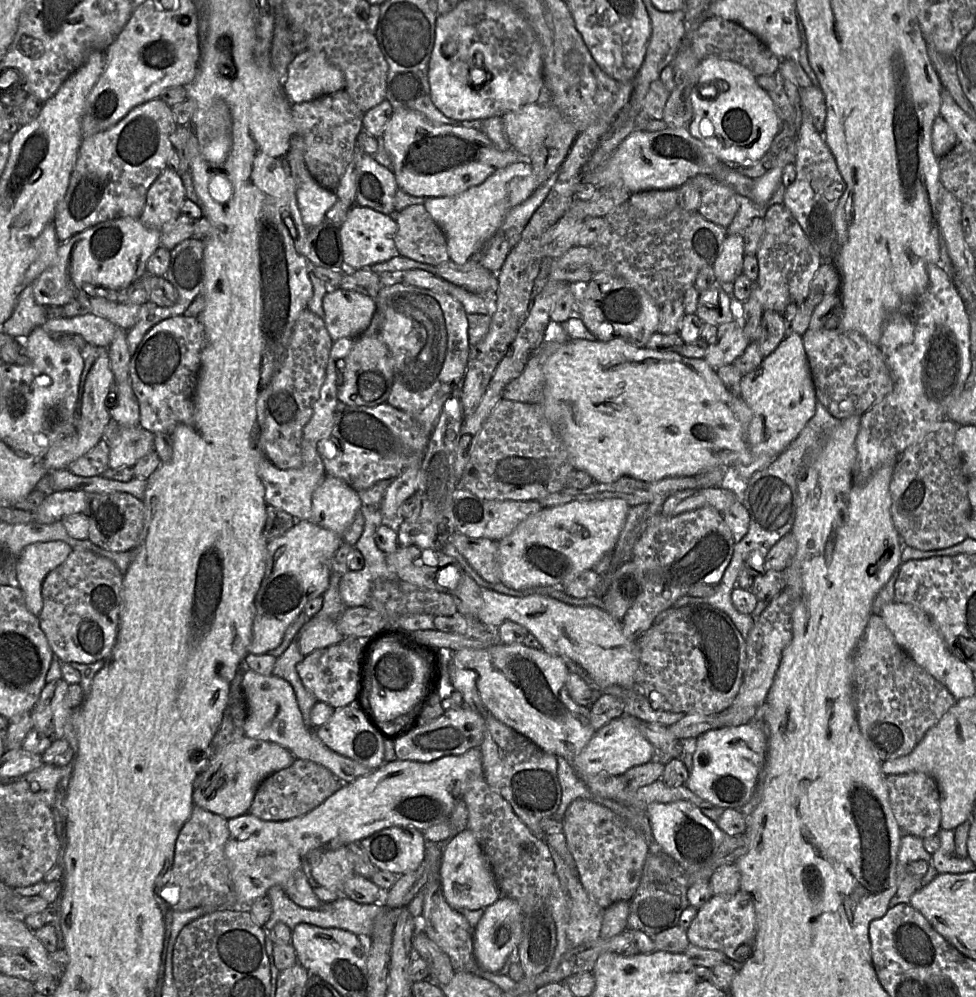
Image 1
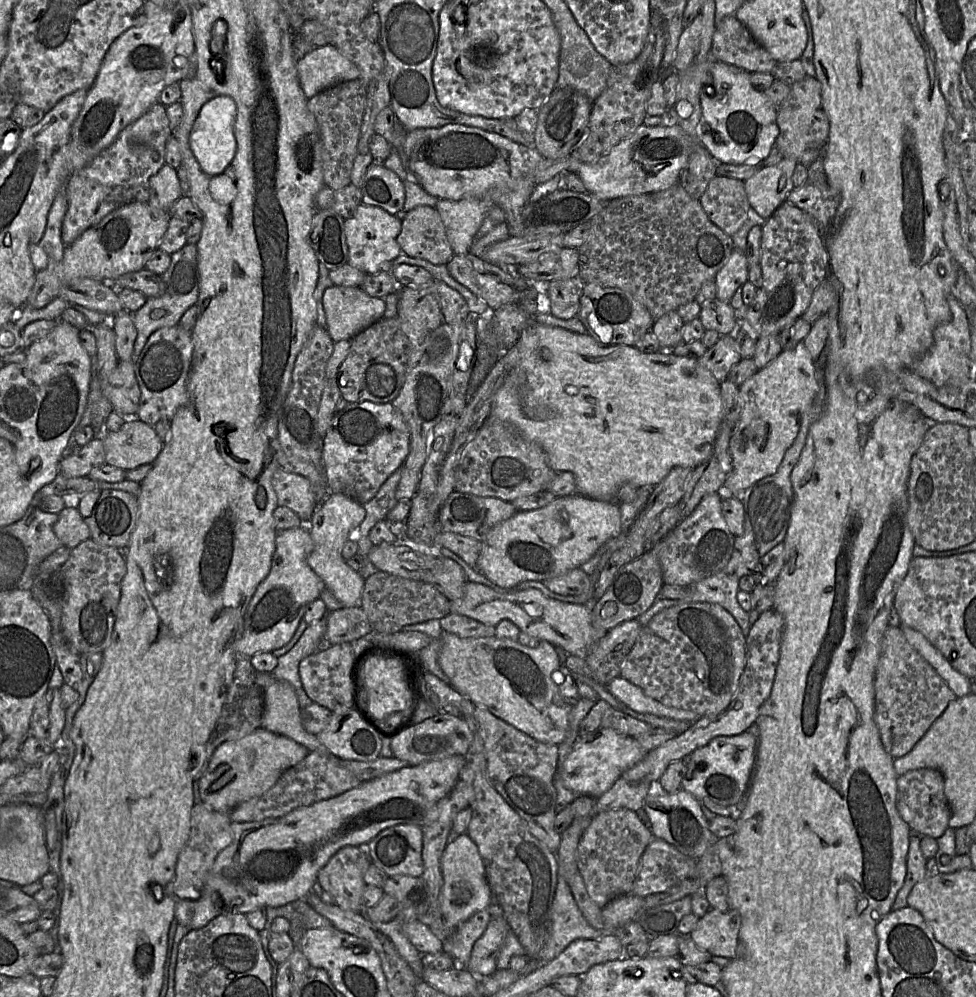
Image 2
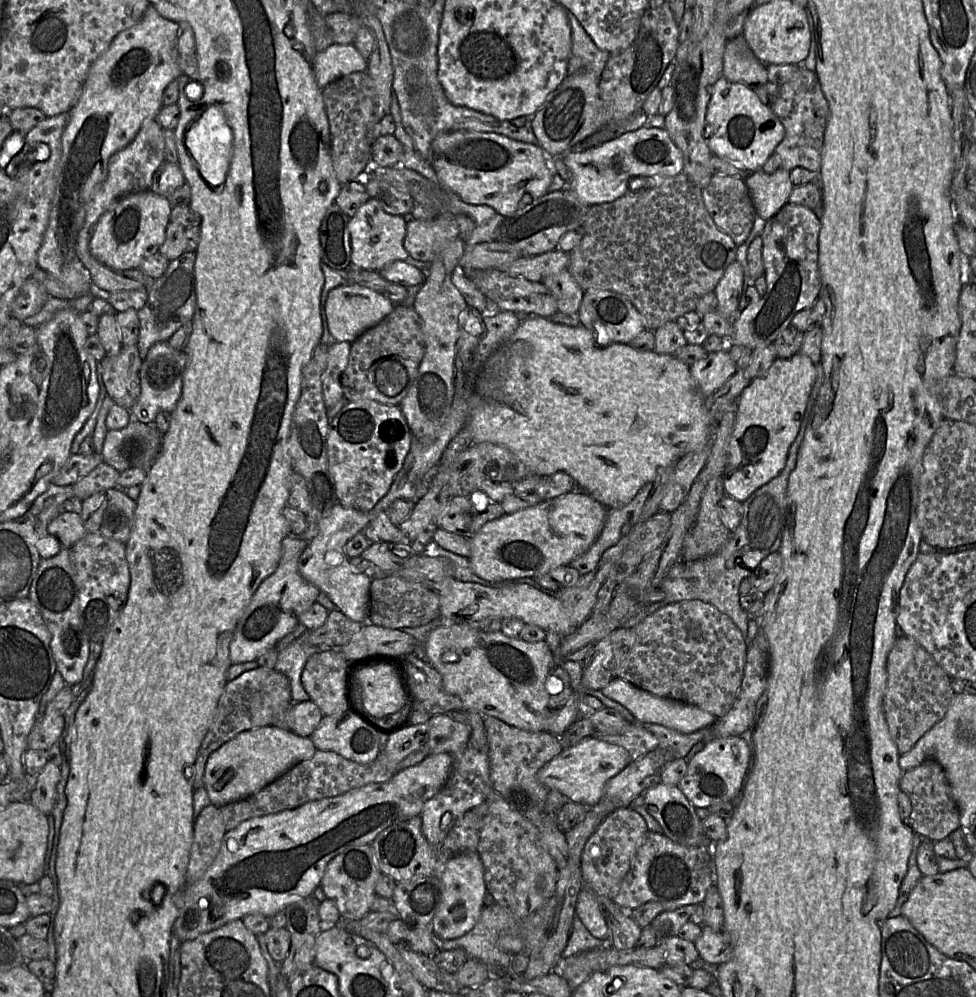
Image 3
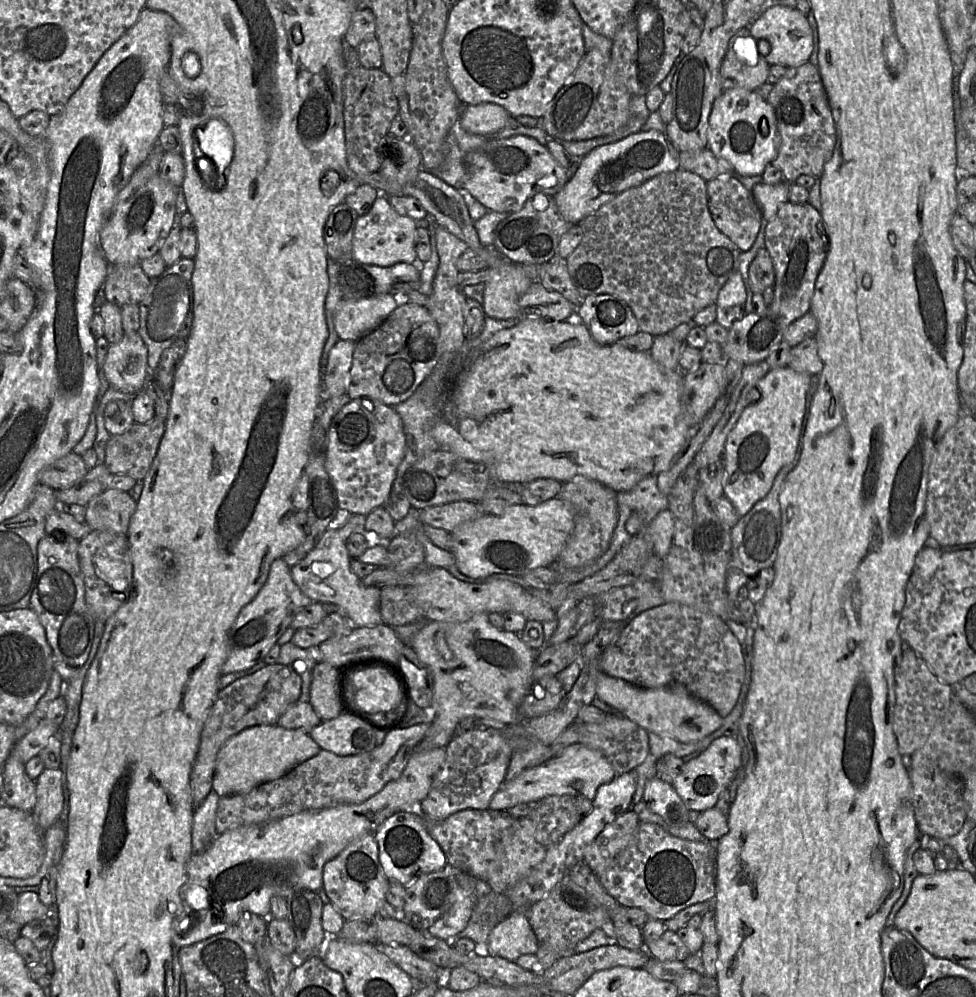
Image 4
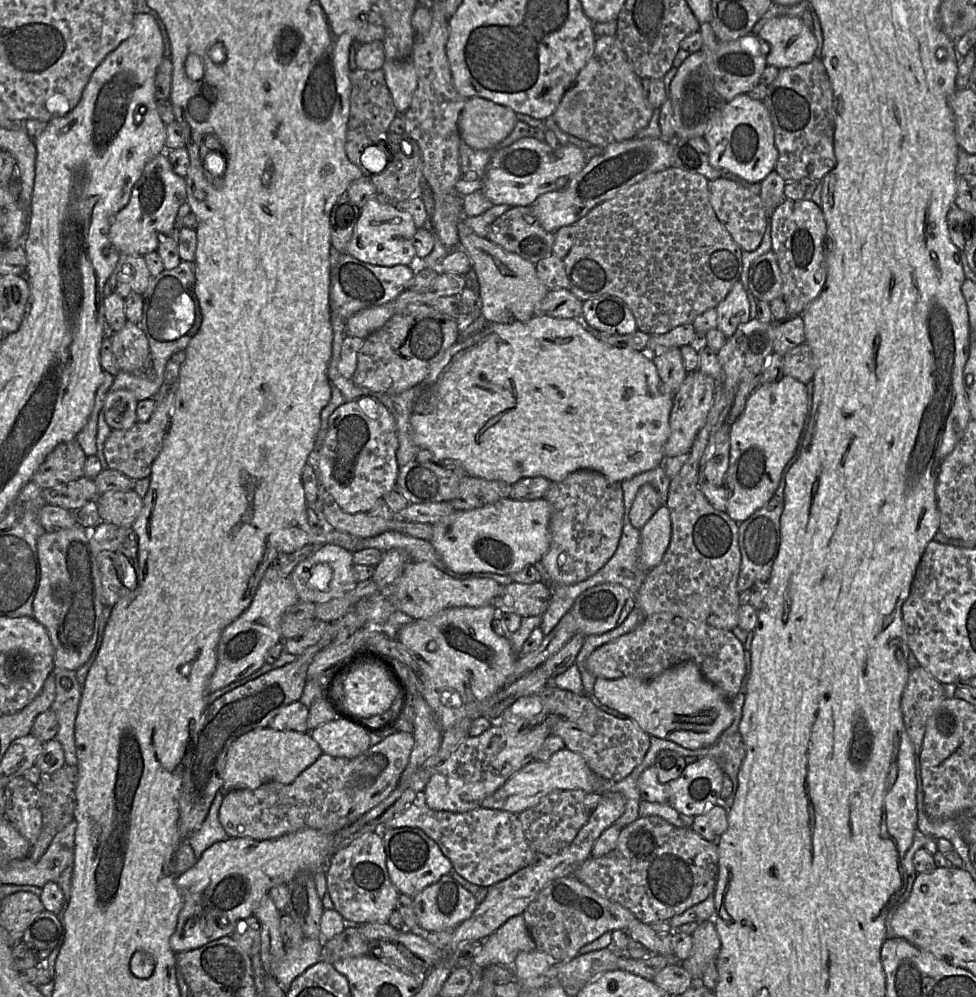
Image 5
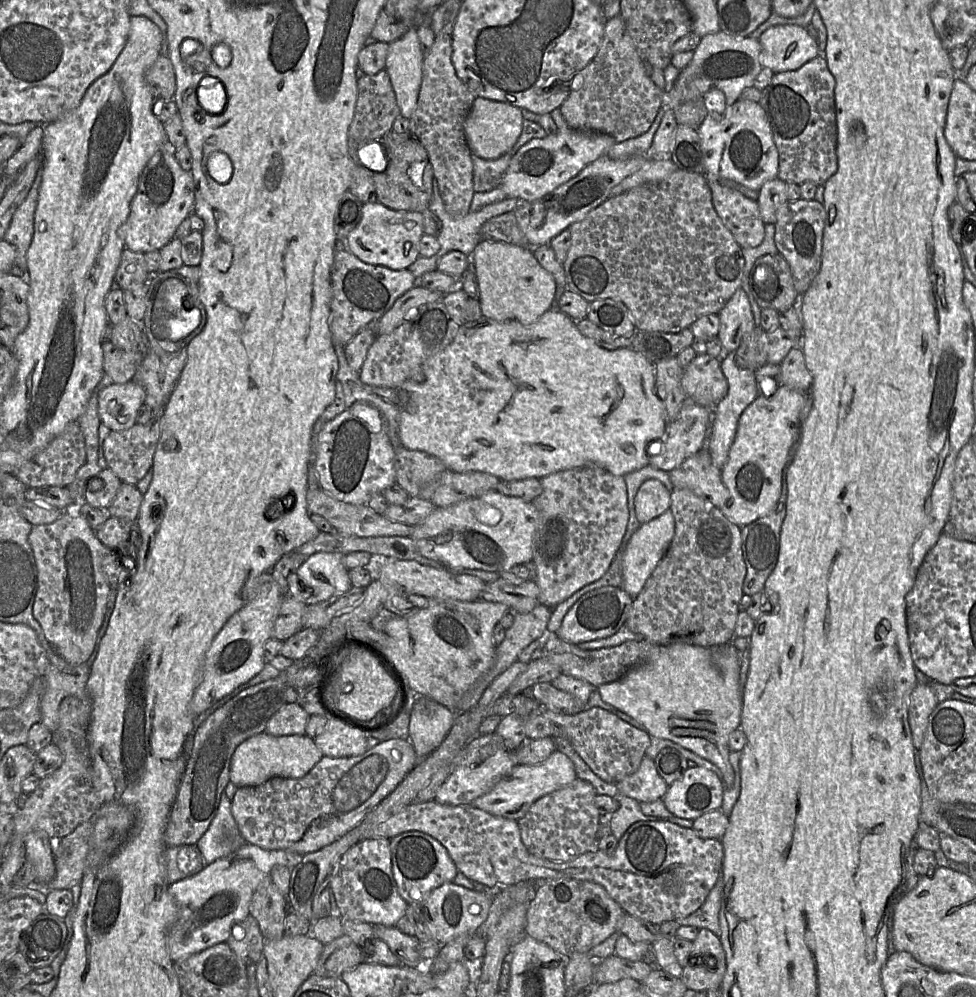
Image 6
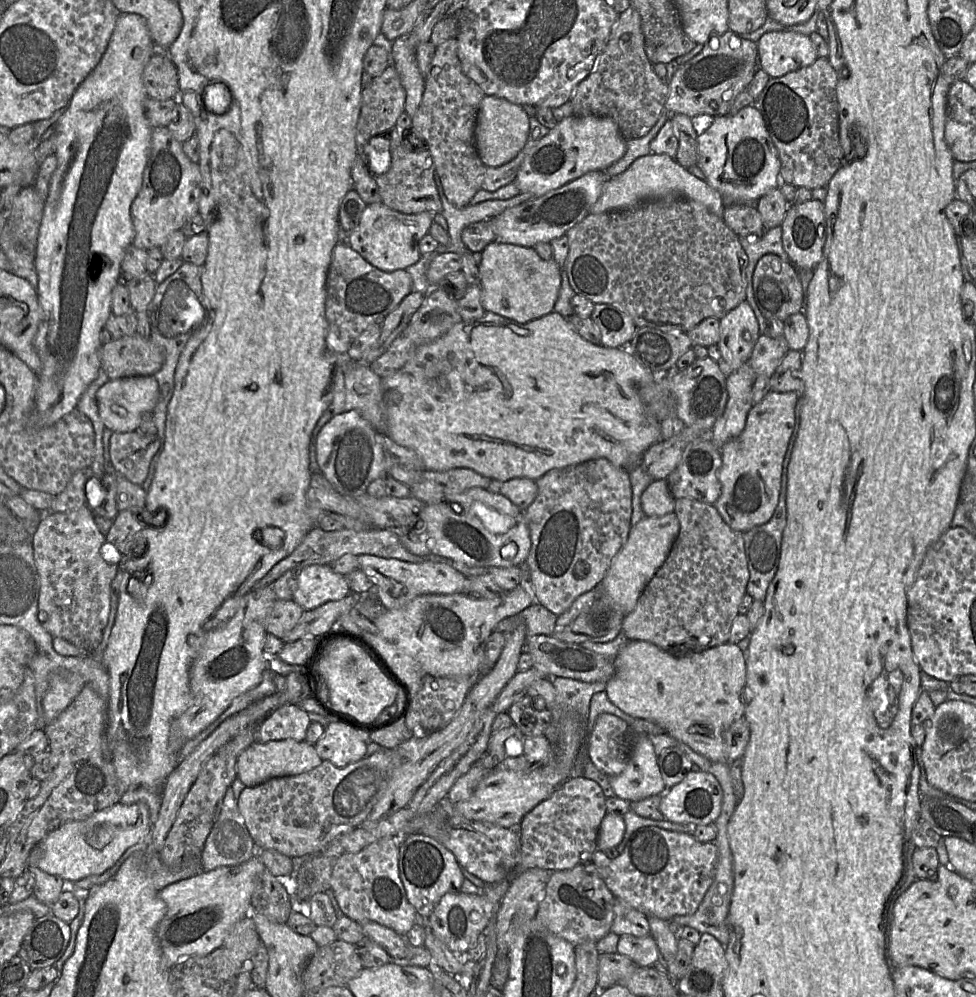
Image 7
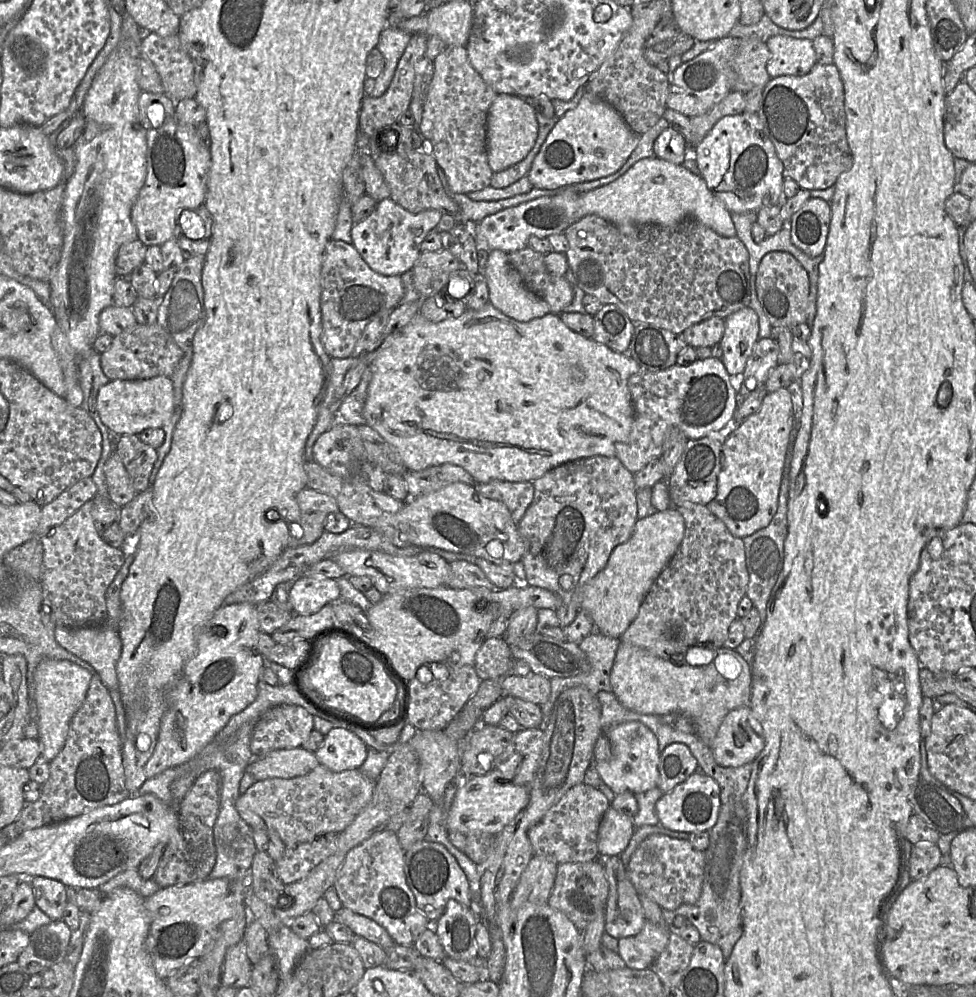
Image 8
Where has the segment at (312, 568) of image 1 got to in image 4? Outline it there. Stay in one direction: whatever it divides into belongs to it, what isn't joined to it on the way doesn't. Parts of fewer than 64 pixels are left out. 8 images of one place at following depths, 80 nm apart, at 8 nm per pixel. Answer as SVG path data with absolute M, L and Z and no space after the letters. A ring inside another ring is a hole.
M277 558L270 566L268 578L258 594L239 613L227 636L227 657L221 673L240 672L263 660L266 652L290 627L296 613L311 604L291 576L291 568L283 558Z

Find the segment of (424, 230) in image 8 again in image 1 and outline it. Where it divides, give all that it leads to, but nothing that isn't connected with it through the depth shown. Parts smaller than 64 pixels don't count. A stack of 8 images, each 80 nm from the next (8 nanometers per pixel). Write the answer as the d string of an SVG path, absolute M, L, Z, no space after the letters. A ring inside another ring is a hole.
M353 205L340 226L343 265L350 271L357 271L398 256L394 242L397 229L396 219L392 216L369 207Z

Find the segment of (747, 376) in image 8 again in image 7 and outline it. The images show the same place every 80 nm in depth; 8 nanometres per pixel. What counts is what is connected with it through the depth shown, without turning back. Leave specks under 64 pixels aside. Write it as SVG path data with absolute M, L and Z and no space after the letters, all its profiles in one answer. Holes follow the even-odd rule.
M766 333L760 334L747 362L756 376L766 375L771 377L789 350L784 336L772 338Z

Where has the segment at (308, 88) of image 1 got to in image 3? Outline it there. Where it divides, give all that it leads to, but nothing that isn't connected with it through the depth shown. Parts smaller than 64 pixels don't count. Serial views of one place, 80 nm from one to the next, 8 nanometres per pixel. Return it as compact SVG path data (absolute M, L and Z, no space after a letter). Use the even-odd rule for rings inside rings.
M333 44L316 53L312 67L317 84L323 89L345 75L367 71L367 61L353 44Z

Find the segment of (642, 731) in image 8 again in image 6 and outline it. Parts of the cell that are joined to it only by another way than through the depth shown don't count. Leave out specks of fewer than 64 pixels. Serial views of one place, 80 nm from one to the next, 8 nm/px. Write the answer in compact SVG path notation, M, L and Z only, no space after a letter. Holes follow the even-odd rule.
M647 756L643 757L638 769L617 782L616 787L620 794L639 803L662 800L668 789L668 785L657 772L654 760Z

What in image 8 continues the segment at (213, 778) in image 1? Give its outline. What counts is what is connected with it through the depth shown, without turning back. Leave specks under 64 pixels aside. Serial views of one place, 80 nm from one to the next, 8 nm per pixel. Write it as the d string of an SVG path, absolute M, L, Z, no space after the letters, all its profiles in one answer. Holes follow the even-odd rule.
M302 747L292 749L274 750L266 755L260 757L254 757L251 762L246 766L246 773L251 774L256 781L263 781L268 778L293 778L302 776L316 767L318 767L319 761L316 758L315 753L310 752Z

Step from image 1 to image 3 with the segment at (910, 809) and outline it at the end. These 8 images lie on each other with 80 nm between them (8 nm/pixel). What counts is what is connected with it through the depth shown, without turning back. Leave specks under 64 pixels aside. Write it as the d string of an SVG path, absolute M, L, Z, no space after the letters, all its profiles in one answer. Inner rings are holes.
M926 759L918 766L904 771L900 779L900 791L908 796L912 806L909 825L923 839L939 841L960 827L958 806L945 771L936 760Z

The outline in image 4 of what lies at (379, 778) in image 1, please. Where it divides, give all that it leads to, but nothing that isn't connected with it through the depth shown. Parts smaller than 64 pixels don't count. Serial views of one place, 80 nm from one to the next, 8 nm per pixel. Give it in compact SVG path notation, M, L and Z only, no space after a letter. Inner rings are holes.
M444 748L413 752L400 777L387 783L381 791L362 803L306 811L268 823L245 825L217 835L205 851L194 853L187 863L188 889L183 912L175 918L172 925L172 944L182 948L206 940L236 925L245 914L268 918L271 912L270 902L274 896L286 899L299 889L317 892L323 887L325 864L347 846L368 833L375 833L395 813L419 812L419 804L427 797L445 758Z

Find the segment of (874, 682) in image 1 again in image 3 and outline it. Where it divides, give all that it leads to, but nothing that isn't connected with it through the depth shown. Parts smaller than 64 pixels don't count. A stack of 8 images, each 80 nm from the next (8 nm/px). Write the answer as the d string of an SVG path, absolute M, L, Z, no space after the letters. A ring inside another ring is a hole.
M905 635L898 636L888 654L886 670L883 709L889 733L902 755L945 715L955 692L952 678L921 645Z

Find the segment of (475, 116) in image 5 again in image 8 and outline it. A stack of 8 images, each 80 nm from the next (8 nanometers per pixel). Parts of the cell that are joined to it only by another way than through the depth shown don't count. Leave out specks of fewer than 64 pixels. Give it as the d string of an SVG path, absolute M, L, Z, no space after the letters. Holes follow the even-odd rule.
M501 93L491 104L487 118L487 153L492 171L500 172L522 161L535 145L538 121L535 108L521 97Z

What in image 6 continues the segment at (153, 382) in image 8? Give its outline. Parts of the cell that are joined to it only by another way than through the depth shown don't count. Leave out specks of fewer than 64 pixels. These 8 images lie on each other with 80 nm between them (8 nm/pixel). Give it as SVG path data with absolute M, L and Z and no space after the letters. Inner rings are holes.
M132 380L123 384L113 383L99 393L99 418L111 431L127 430L137 423L138 411L145 404L145 399L146 391L142 385Z

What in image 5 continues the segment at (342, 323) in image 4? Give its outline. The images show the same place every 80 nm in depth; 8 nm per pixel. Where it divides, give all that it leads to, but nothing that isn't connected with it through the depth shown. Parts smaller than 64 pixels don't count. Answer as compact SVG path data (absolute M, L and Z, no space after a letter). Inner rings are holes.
M394 303L364 309L345 323L345 335L365 339L380 329L395 314Z

